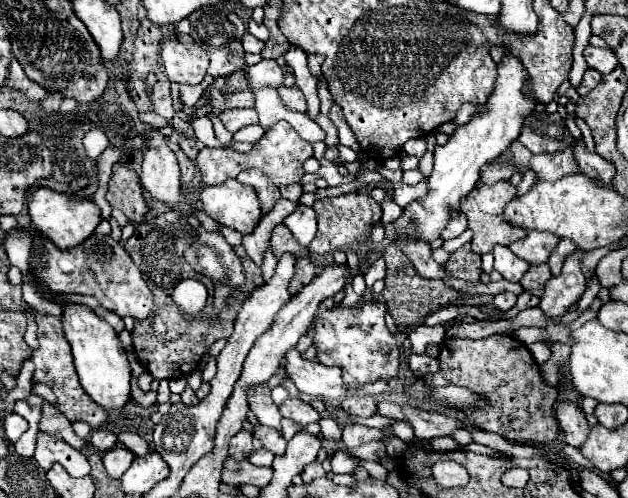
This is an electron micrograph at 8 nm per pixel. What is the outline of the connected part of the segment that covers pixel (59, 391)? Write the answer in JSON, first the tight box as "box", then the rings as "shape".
{"box":[25,308,107,428],"shape":[[[31,308],[25,312],[25,314],[33,314],[35,320],[37,320],[37,338],[41,342],[39,350],[33,352],[33,362],[35,362],[35,378],[41,380],[43,384],[47,384],[55,396],[57,396],[57,408],[59,412],[63,412],[67,416],[69,422],[77,422],[77,420],[83,420],[87,424],[91,424],[93,428],[99,428],[107,422],[107,410],[101,408],[99,404],[95,404],[87,394],[85,390],[81,388],[79,380],[77,380],[77,372],[75,372],[75,366],[73,366],[73,356],[71,356],[71,348],[69,348],[69,342],[65,340],[65,334],[63,334],[63,328],[61,328],[61,320],[55,318],[55,316],[47,316],[43,318],[41,314],[33,312]]]}

